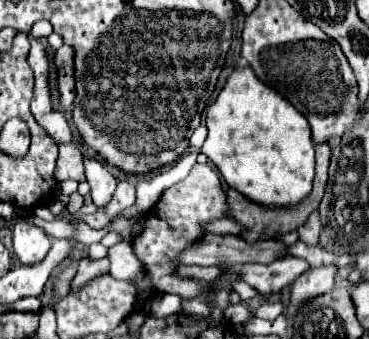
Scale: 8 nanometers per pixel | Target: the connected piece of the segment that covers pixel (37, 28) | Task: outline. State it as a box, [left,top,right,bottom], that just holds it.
[29,21,52,39]

